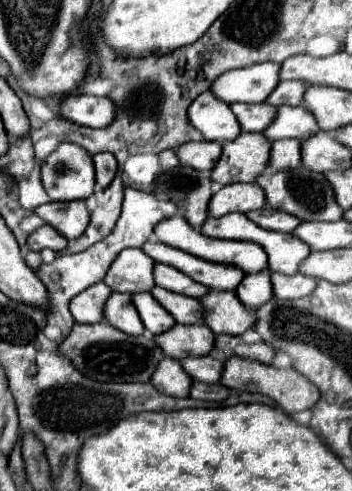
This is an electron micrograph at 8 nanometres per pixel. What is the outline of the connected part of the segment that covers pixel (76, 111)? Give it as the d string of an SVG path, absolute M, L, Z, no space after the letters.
M70 95L62 101L62 115L78 125L102 129L116 117L116 105L108 97L94 95Z

